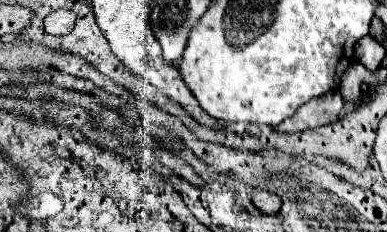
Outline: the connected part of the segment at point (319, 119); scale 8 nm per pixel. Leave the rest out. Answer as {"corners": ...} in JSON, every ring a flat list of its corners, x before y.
{"corners":[[338,90,334,92,326,92,306,104,302,104,302,108,298,108,298,112,292,118,286,118,282,124,274,126,274,130,278,134,298,134,310,128,318,128,318,126,326,126,326,124,334,124,340,120,344,108,344,100,340,96]]}

